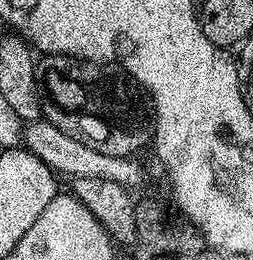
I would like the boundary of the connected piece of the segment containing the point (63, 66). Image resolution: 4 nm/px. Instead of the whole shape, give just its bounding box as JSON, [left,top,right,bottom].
[39,55,155,158]

